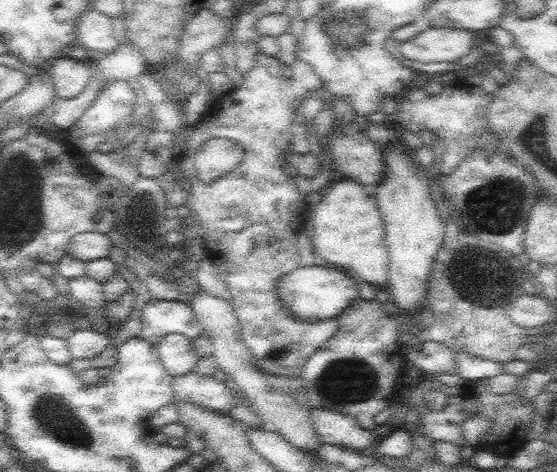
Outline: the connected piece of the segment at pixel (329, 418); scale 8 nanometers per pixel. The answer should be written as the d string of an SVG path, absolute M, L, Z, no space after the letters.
M311 408L314 428L323 443L335 444L353 451L370 451L375 438L373 430L362 428L356 418L326 408Z

